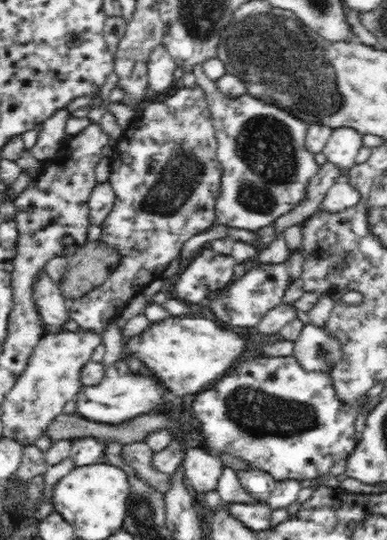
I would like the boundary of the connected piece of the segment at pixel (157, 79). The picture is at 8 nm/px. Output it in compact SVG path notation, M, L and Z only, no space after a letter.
M157 43L148 56L150 88L157 92L163 92L172 88L177 63L167 51L164 43Z

